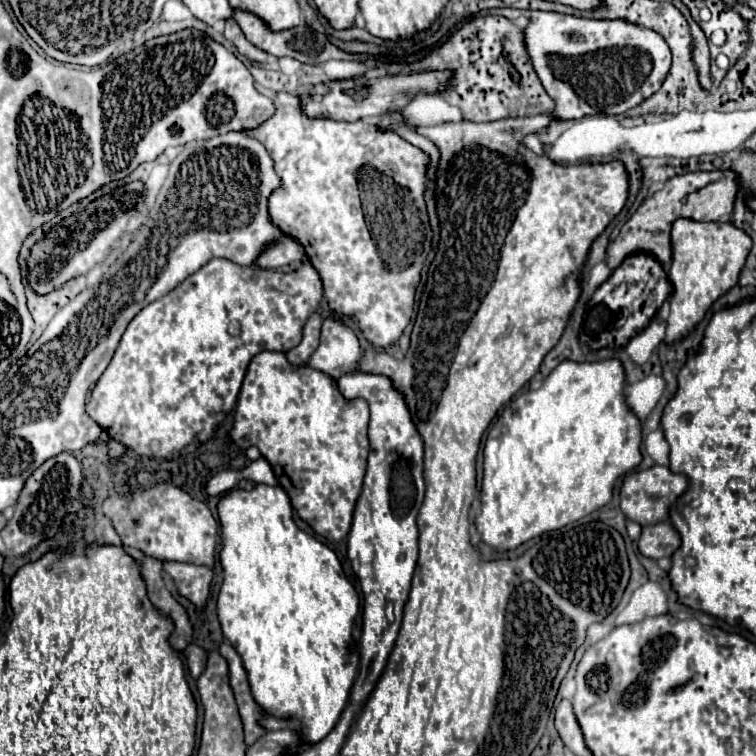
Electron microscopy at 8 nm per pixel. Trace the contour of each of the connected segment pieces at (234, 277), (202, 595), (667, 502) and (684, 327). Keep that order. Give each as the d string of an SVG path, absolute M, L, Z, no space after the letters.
M215 258L191 274L175 290L145 306L127 326L115 356L87 402L87 414L117 442L140 456L171 458L195 438L213 436L213 416L225 416L237 406L249 362L263 350L289 352L303 338L307 318L323 298L323 282L309 262L299 262L293 272L239 266Z
M163 562L163 572L171 576L177 592L187 598L195 608L205 608L209 600L209 586L213 580L213 570L183 562Z
M651 466L647 470L635 470L635 472L629 472L625 478L623 478L623 484L621 484L621 510L623 514L645 526L645 524L655 524L655 522L661 522L667 518L667 510L669 506L687 490L687 476L685 474L673 474L667 466Z
M681 218L673 224L671 246L673 246L673 262L667 276L673 284L673 296L665 332L665 344L669 346L689 336L689 332L695 330L695 326L705 318L713 302L725 296L733 286L737 286L739 274L751 250L751 238L729 222L717 224L717 222L695 222Z

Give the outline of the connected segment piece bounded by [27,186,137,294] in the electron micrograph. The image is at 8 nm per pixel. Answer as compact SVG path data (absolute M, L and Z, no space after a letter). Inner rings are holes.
M123 186L115 190L111 196L105 196L105 200L99 198L89 202L83 214L71 216L63 224L55 226L53 232L49 232L49 236L43 242L31 248L31 256L27 260L29 282L35 288L35 292L47 294L53 288L61 286L63 282L79 274L87 274L93 266L101 264L107 258L113 242L125 230L129 212L135 206L137 206L137 192L131 192L129 186Z

